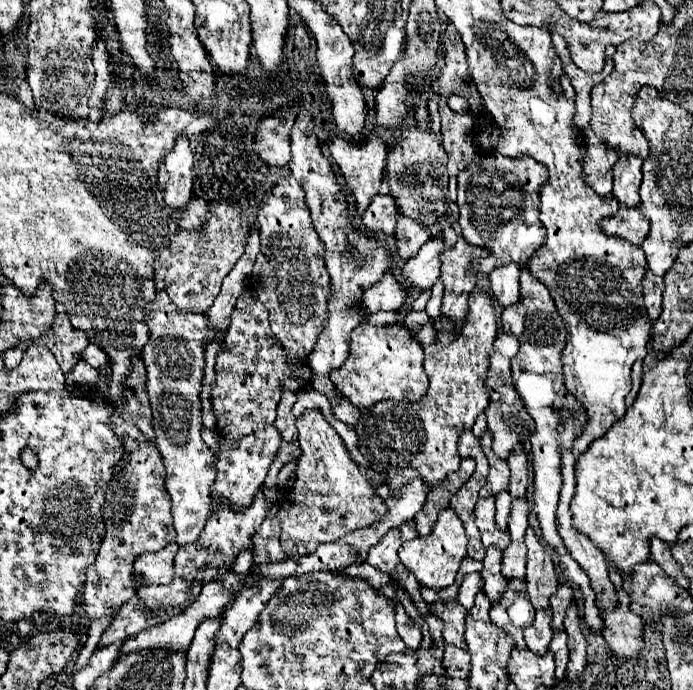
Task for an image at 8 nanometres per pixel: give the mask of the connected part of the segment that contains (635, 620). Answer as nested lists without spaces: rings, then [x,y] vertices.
[[[609,564],[609,578],[615,584],[615,590],[619,594],[619,606],[615,612],[603,614],[603,622],[605,622],[603,638],[609,644],[609,650],[617,658],[625,662],[637,660],[645,646],[643,620],[629,610],[629,600],[627,600],[627,594],[623,592],[621,572],[613,564]]]

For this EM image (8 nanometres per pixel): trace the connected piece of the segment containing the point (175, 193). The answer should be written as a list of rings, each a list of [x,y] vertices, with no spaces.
[[[179,138],[173,150],[163,158],[159,170],[159,190],[171,212],[183,210],[193,198],[193,154],[189,142]]]

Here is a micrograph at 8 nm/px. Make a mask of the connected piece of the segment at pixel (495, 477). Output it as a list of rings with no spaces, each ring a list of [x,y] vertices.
[[[485,432],[481,436],[481,448],[483,448],[483,452],[485,452],[487,460],[489,460],[489,476],[487,476],[487,482],[481,488],[479,496],[481,498],[497,496],[509,484],[509,468],[507,468],[507,462],[505,460],[499,460],[495,456],[495,452],[491,450],[491,434],[489,432]]]

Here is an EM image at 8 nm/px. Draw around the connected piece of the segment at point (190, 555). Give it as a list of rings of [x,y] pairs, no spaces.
[[[259,488],[259,496],[255,496],[255,500],[251,502],[251,508],[247,508],[247,512],[227,512],[227,508],[219,508],[219,512],[215,512],[211,516],[211,520],[207,520],[205,528],[203,528],[203,534],[199,536],[197,542],[193,544],[185,544],[179,548],[177,556],[175,556],[175,580],[169,584],[169,586],[155,586],[155,590],[143,590],[143,594],[137,592],[137,596],[141,598],[141,604],[145,608],[147,606],[147,600],[159,600],[159,604],[171,604],[171,606],[179,606],[179,604],[185,604],[187,602],[187,596],[191,596],[191,584],[195,582],[195,576],[199,570],[203,570],[203,582],[207,580],[215,580],[217,572],[219,572],[219,566],[211,566],[211,564],[227,564],[229,568],[233,566],[235,562],[235,556],[239,554],[239,544],[243,544],[243,548],[249,548],[251,546],[251,540],[259,528],[259,524],[263,522],[265,514],[269,512],[271,508],[271,502],[265,500],[265,494],[263,494],[263,488]]]

